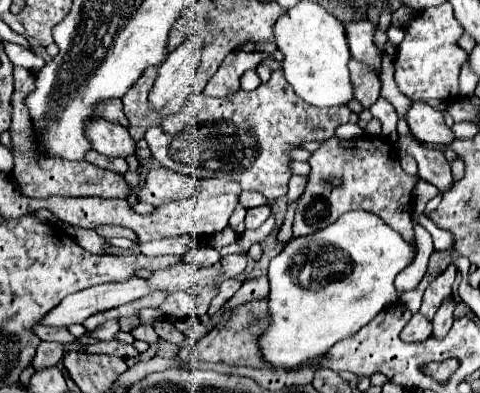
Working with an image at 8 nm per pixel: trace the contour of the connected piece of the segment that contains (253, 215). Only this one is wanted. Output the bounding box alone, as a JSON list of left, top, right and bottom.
[245,205,271,229]

